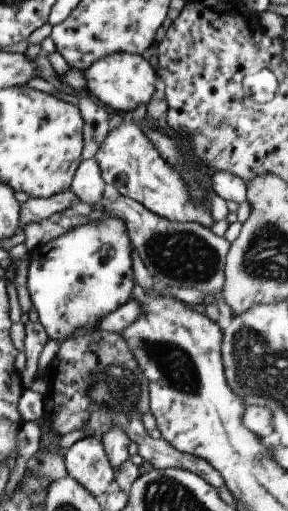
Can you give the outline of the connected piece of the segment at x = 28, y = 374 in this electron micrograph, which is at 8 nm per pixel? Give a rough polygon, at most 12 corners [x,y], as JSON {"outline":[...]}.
{"outline":[[40,322],[25,324],[26,369],[22,384],[30,389],[49,336]]}

